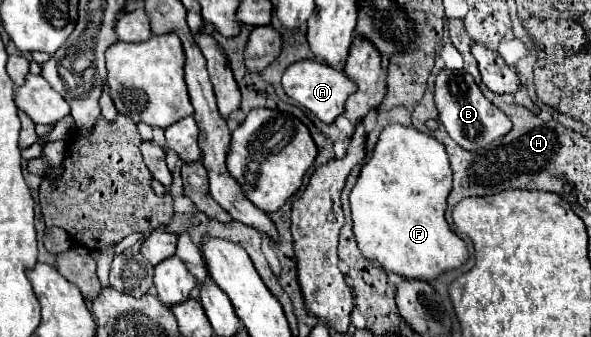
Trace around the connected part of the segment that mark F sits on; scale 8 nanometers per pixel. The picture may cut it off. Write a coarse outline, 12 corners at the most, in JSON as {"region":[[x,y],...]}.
{"region":[[388,124],[350,192],[368,260],[432,282],[466,262],[444,144]]}

